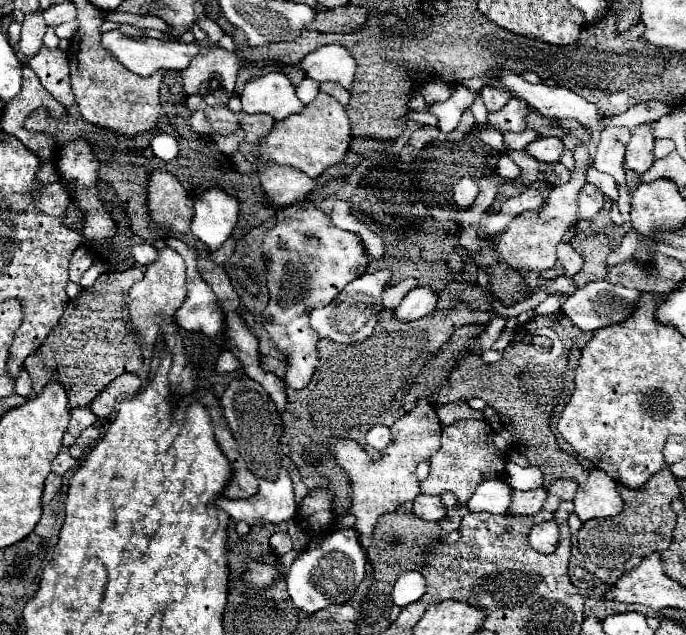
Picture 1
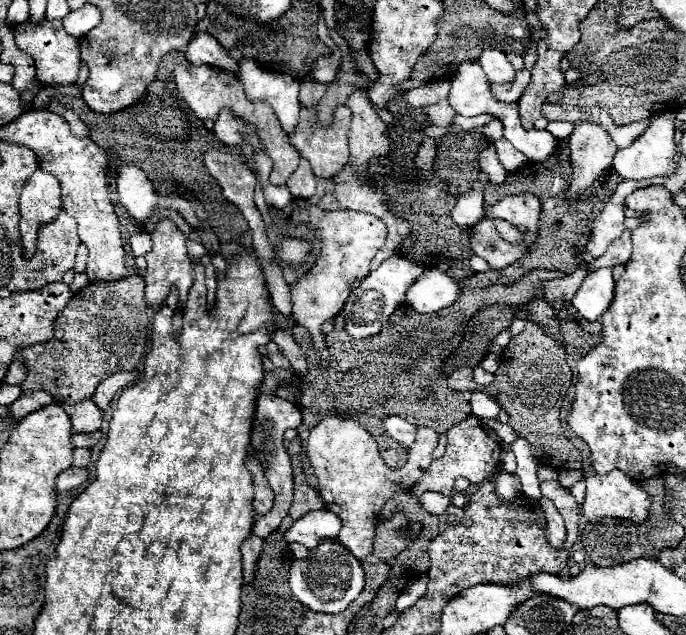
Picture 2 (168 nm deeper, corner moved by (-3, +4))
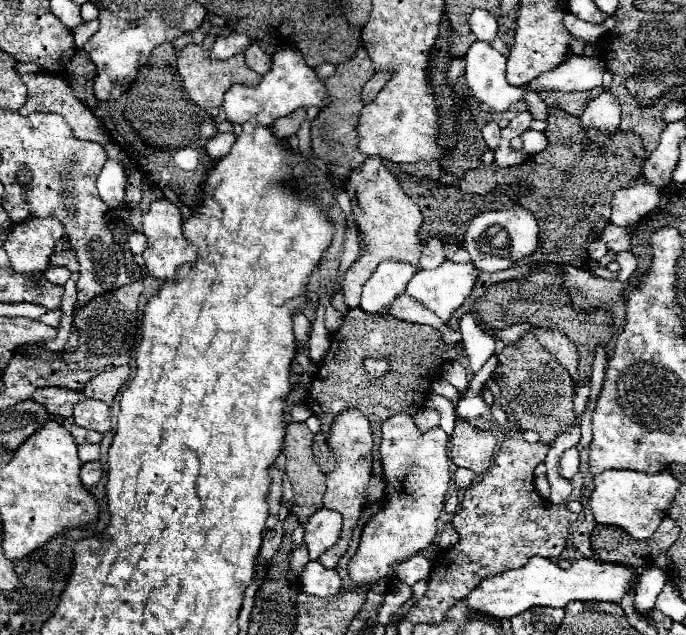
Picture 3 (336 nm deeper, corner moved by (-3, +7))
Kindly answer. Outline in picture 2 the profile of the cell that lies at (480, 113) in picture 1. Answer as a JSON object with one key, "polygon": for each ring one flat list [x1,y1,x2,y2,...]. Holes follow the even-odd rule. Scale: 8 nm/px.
{"polygon":[[496,122,496,124,486,124,482,131,484,135,492,142,495,142,498,139,503,137,503,126,501,122]]}

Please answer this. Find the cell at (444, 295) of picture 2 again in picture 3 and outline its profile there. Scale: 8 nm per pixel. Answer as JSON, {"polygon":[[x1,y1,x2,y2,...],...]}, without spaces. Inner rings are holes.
{"polygon":[[444,262,442,266,434,270,420,270,414,274,414,278,406,286,406,294,420,300,426,308,430,308,442,322,450,322,454,318,454,312,464,304,464,300,470,296,474,284,478,278,478,268,474,262,464,262,464,264,454,264,454,262]]}

